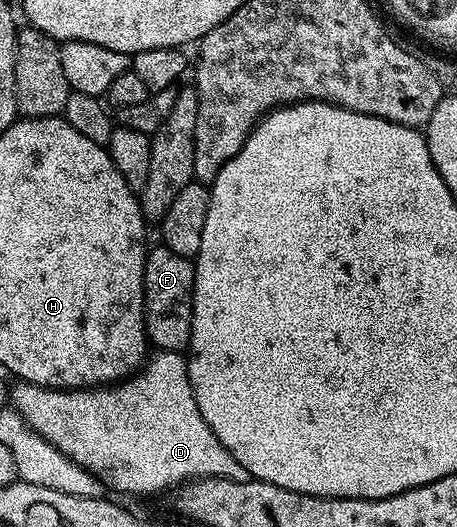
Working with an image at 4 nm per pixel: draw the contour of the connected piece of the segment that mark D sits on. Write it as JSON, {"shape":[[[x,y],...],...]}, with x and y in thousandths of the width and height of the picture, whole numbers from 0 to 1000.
{"shape":[[[341,668],[337,674],[324,676],[309,706],[293,719],[271,719],[258,727],[236,729],[232,734],[208,734],[208,753],[155,753],[155,761],[164,761],[164,784],[182,784],[182,791],[190,791],[190,784],[208,784],[208,791],[217,791],[217,784],[234,784],[234,829],[155,829],[155,860],[164,860],[166,880],[206,899],[210,911],[232,922],[236,930],[254,928],[260,935],[348,935],[354,928],[376,926],[374,930],[381,930],[411,913],[440,905],[490,905],[503,913],[551,911],[545,894],[536,894],[536,886],[527,886],[527,879],[519,879],[519,871],[510,871],[510,863],[501,863],[501,856],[492,856],[492,848],[484,848],[484,833],[475,833],[475,825],[466,825],[466,818],[457,818],[449,795],[440,795],[440,772],[431,772],[431,757],[422,750],[422,734],[414,727],[409,679],[398,668]]]}

